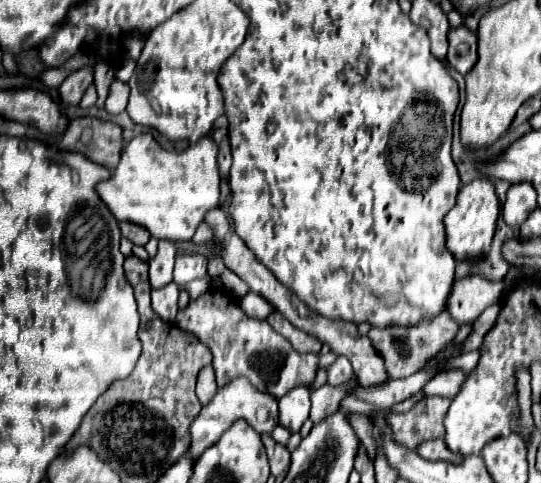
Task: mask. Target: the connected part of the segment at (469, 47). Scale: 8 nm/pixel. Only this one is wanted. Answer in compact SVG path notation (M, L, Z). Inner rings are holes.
M460 26L448 32L448 42L450 42L448 56L446 56L448 64L460 74L468 74L478 60L476 34L470 32L466 26Z

